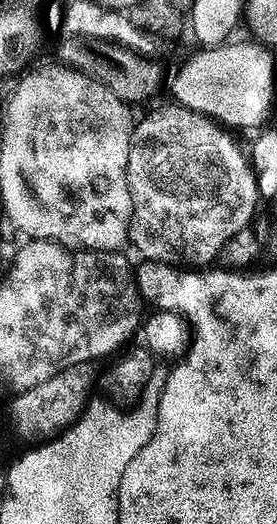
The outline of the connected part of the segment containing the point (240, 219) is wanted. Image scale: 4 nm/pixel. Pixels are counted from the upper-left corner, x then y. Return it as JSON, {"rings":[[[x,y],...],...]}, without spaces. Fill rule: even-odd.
{"rings":[[[169,103],[154,109],[133,126],[128,147],[126,178],[132,199],[129,244],[139,258],[163,261],[175,267],[206,267],[215,262],[218,252],[230,239],[251,224],[254,208],[260,203],[258,181],[251,162],[229,137],[225,128],[183,108]]]}

